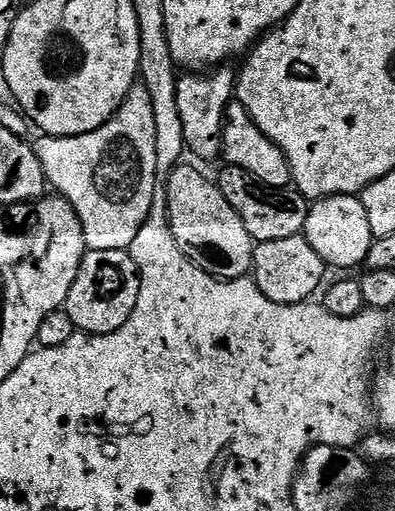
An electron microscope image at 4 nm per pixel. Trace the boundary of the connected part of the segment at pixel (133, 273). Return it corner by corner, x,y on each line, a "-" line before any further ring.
86,249
79,276
75,276
75,284
71,284
71,292
63,308
78,331
113,334
123,328
127,320
131,320
131,312
135,312
135,304
139,300
140,287
141,273
129,250

